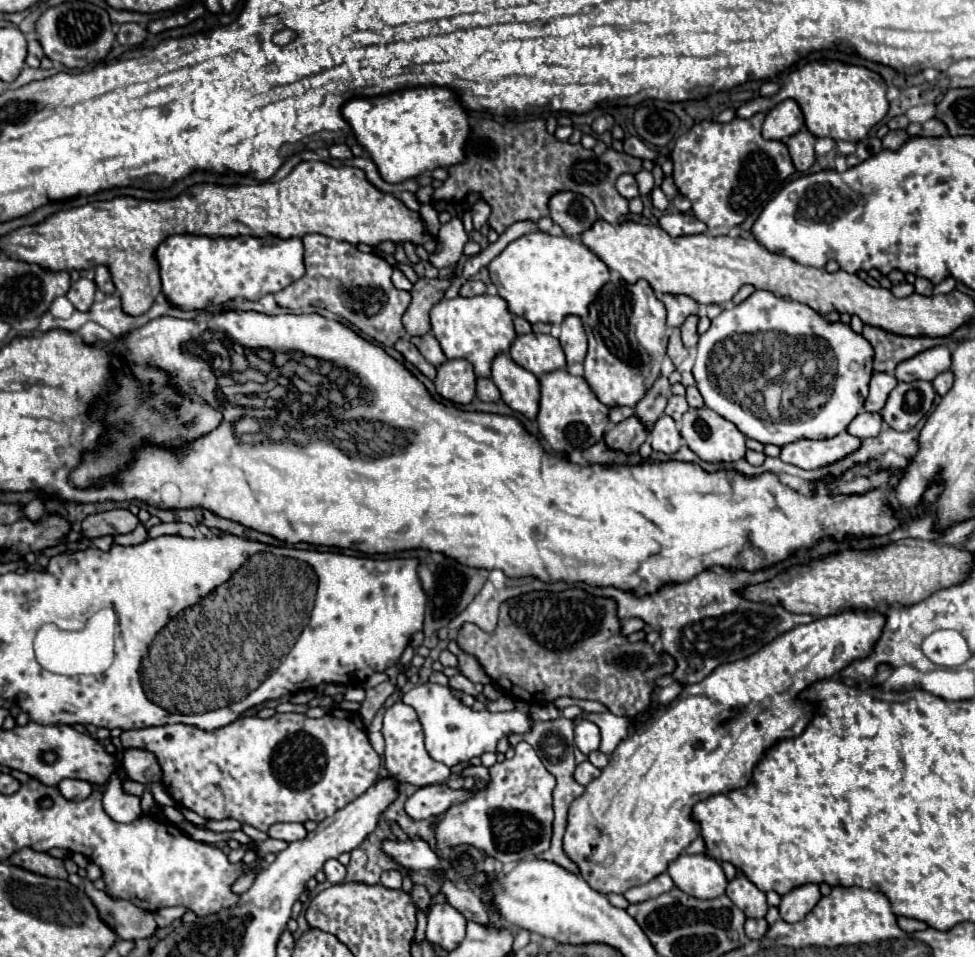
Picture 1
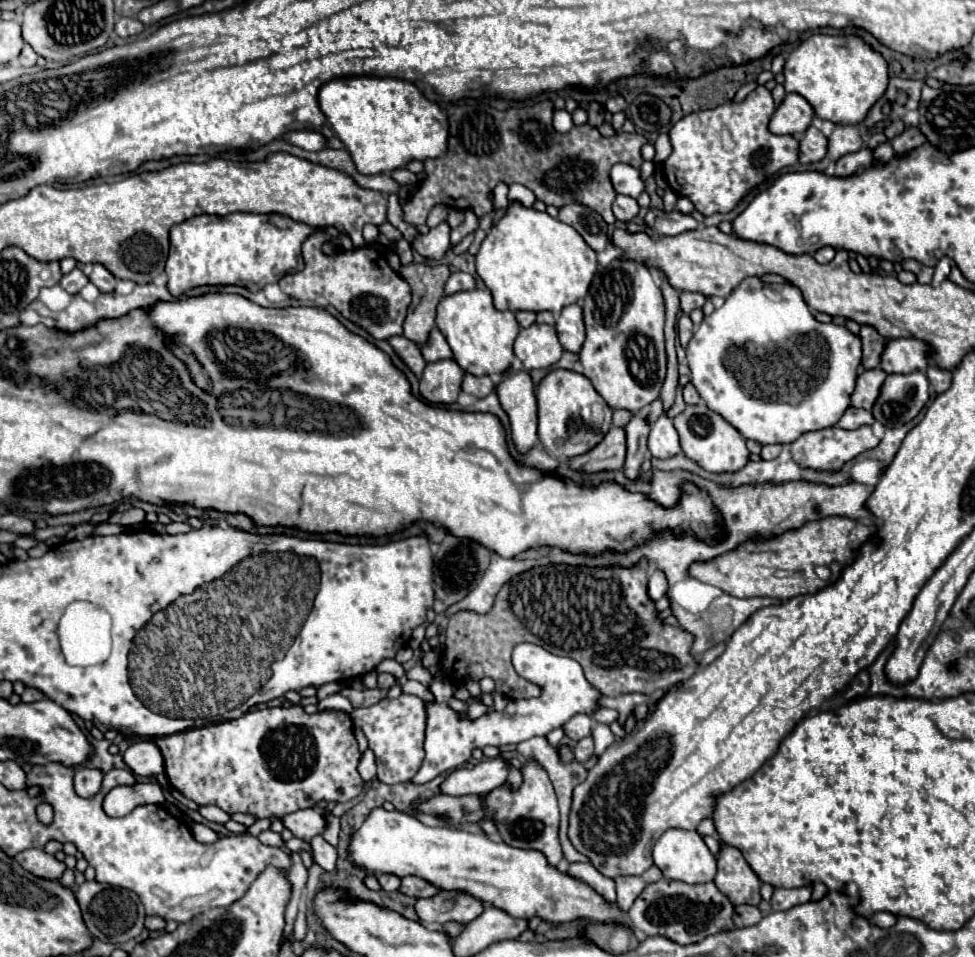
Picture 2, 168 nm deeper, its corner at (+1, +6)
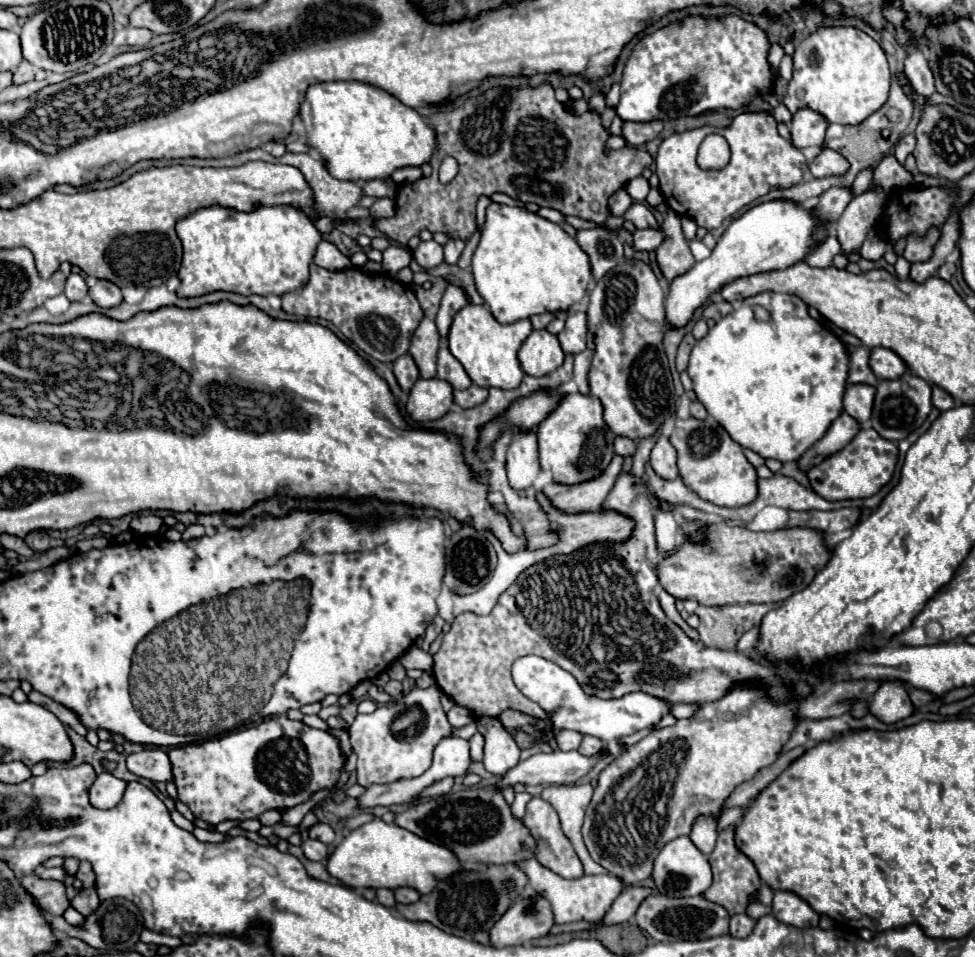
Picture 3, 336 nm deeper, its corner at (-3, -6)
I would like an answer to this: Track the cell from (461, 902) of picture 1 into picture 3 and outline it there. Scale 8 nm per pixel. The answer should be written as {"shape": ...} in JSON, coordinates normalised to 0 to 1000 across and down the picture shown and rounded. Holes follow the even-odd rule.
{"shape":[[[406,928],[404,938],[410,945],[423,945],[423,943],[427,943],[431,938],[431,934],[425,928]]]}

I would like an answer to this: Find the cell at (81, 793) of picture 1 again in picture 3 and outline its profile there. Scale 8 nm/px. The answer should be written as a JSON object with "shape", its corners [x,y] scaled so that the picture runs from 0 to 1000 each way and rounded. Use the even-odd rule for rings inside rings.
{"shape":[[[105,807],[92,823],[92,838],[98,844],[117,844],[125,836],[129,821],[129,815],[123,815],[113,807]]]}

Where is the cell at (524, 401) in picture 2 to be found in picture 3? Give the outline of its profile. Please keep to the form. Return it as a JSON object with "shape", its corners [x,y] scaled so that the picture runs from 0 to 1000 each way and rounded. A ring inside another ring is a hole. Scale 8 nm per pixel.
{"shape":[[[527,451],[519,472],[521,504],[527,512],[539,512],[546,508],[554,493],[552,464],[548,451]]]}

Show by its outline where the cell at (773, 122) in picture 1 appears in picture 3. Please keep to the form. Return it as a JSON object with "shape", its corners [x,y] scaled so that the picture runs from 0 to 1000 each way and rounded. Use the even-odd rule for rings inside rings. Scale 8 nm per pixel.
{"shape":[[[823,113],[812,123],[812,150],[816,155],[845,153],[849,125],[831,113]]]}

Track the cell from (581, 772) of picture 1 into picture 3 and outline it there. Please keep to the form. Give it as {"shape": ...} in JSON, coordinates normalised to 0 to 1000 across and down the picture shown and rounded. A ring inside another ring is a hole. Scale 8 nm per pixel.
{"shape":[[[599,769],[593,786],[599,788],[599,790],[607,790],[607,788],[611,788],[615,782],[617,782],[617,773],[611,773],[609,769]]]}

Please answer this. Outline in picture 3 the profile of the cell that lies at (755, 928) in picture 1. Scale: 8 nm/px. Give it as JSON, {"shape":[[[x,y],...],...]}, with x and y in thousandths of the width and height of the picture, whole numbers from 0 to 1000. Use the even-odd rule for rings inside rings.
{"shape":[[[753,955],[749,959],[749,976],[755,978],[755,980],[763,980],[763,978],[767,978],[771,974],[773,966],[775,963],[769,957],[765,957],[765,955]]]}

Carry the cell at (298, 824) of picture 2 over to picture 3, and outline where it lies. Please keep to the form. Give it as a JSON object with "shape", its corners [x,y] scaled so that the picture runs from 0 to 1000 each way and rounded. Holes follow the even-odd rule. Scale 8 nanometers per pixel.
{"shape":[[[326,859],[326,861],[322,861],[322,863],[318,865],[318,876],[330,878],[332,882],[341,882],[341,880],[345,878],[345,869],[343,869],[343,867],[341,867],[336,861]]]}

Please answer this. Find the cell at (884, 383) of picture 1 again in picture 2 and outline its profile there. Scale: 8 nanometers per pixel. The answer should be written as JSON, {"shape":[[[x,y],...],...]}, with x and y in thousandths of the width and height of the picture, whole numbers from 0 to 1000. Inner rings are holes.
{"shape":[[[905,385],[884,387],[884,391],[880,393],[880,399],[878,399],[878,408],[874,412],[874,424],[894,428],[894,422],[901,418],[903,405],[905,405],[909,393],[911,391]]]}

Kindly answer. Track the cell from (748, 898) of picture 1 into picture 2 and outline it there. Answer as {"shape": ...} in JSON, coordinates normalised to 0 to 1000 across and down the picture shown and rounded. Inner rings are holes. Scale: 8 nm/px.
{"shape":[[[741,882],[741,890],[736,894],[736,913],[732,924],[743,932],[753,947],[759,945],[779,945],[779,920],[763,899],[761,890]]]}

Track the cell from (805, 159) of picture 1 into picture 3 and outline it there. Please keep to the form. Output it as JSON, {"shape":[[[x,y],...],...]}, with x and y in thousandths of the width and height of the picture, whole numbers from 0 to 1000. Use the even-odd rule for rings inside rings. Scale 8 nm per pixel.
{"shape":[[[843,155],[843,159],[831,169],[831,180],[835,186],[864,184],[864,182],[868,182],[870,176],[872,176],[872,169],[864,161],[855,159],[851,155]]]}

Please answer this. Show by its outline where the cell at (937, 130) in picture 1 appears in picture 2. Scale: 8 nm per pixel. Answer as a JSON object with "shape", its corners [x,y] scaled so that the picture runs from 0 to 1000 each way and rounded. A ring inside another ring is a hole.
{"shape":[[[929,130],[927,138],[925,138],[923,142],[919,142],[917,146],[913,146],[913,150],[915,150],[917,157],[919,157],[919,161],[927,161],[927,159],[931,159],[931,157],[935,157],[935,155],[946,153],[948,148],[950,148],[950,146],[948,146],[948,140],[946,140],[939,132],[935,132],[935,130]]]}

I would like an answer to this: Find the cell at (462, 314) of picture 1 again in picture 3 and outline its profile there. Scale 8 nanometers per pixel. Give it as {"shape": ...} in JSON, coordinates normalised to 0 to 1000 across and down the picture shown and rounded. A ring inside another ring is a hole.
{"shape":[[[476,320],[464,336],[462,349],[459,349],[459,364],[462,368],[472,376],[478,391],[484,395],[486,401],[494,405],[529,405],[535,399],[537,387],[531,378],[531,366],[535,357],[544,351],[546,339],[544,334],[531,334],[527,339],[513,339],[501,320]]]}

